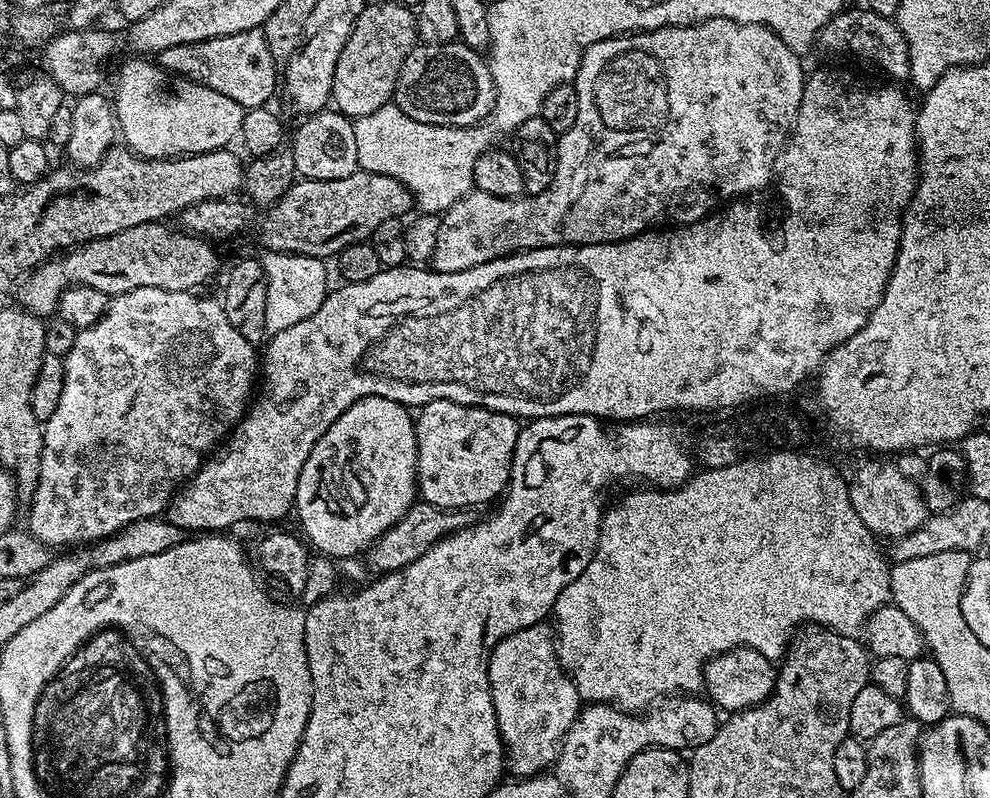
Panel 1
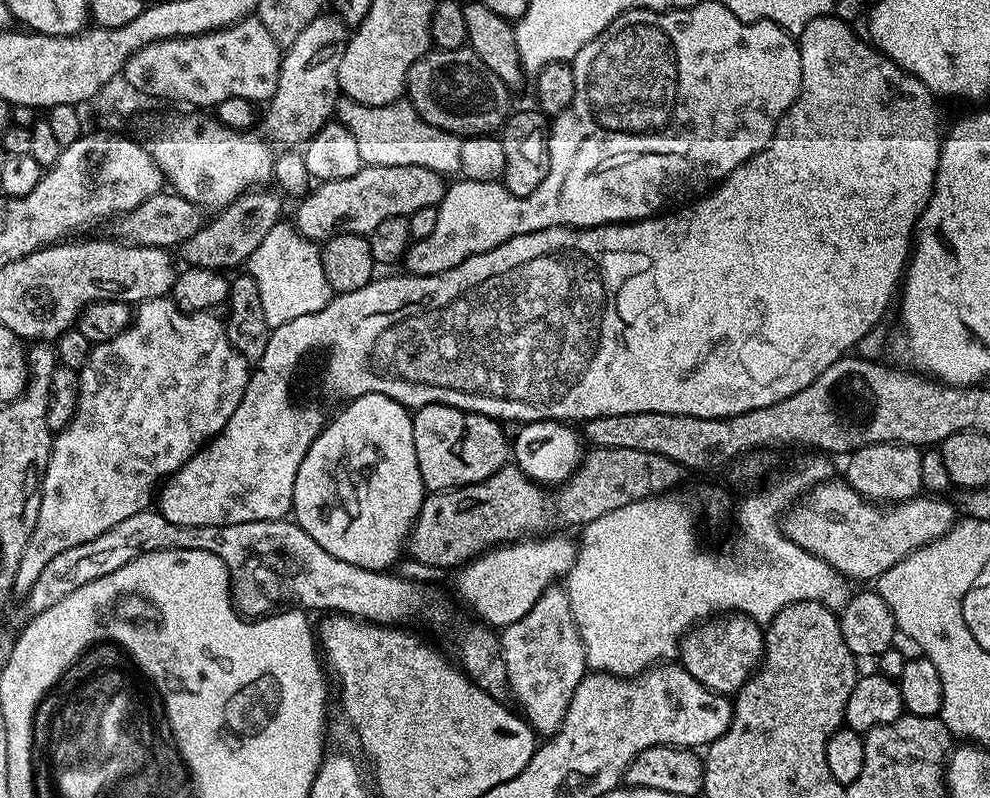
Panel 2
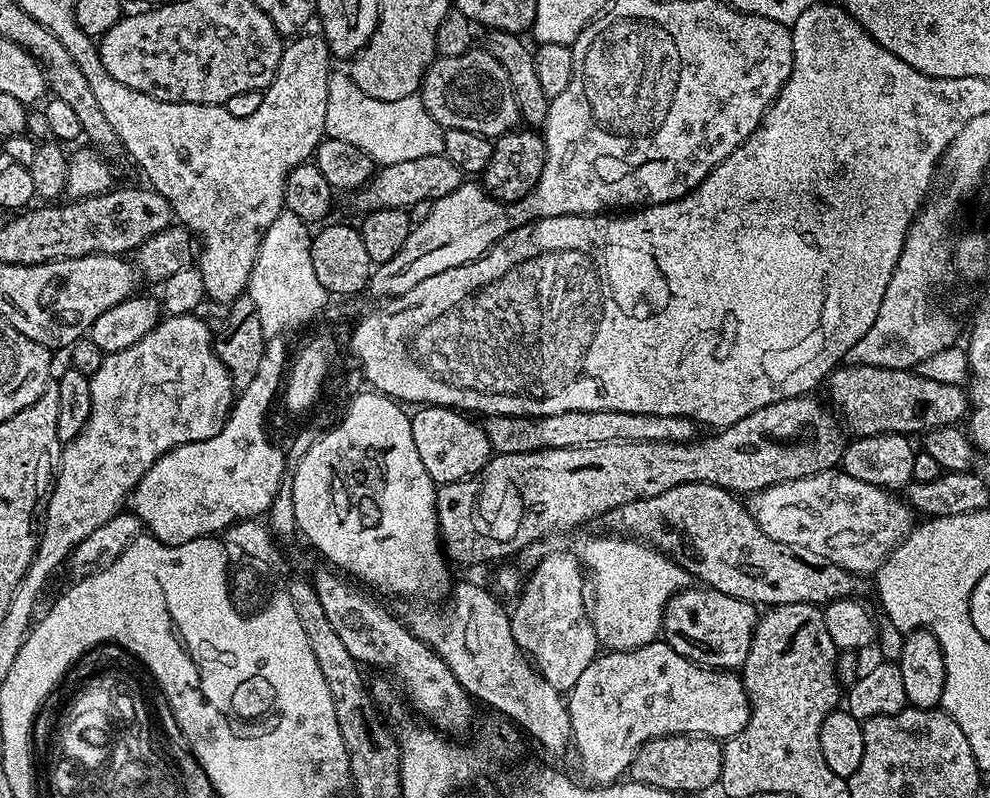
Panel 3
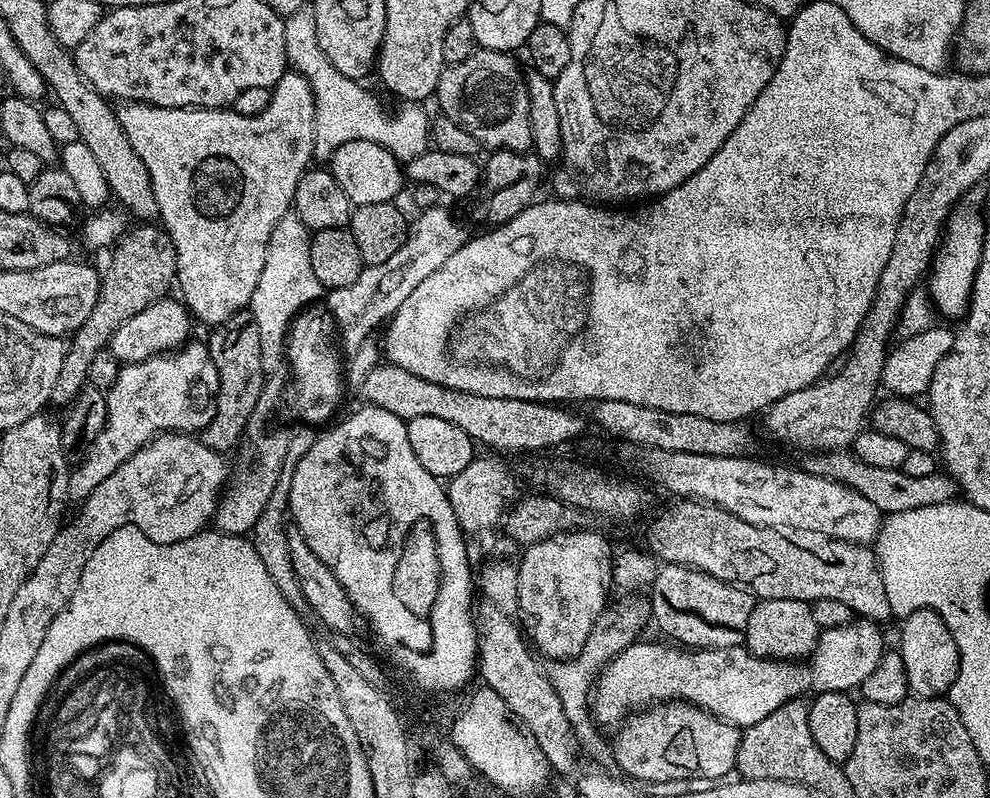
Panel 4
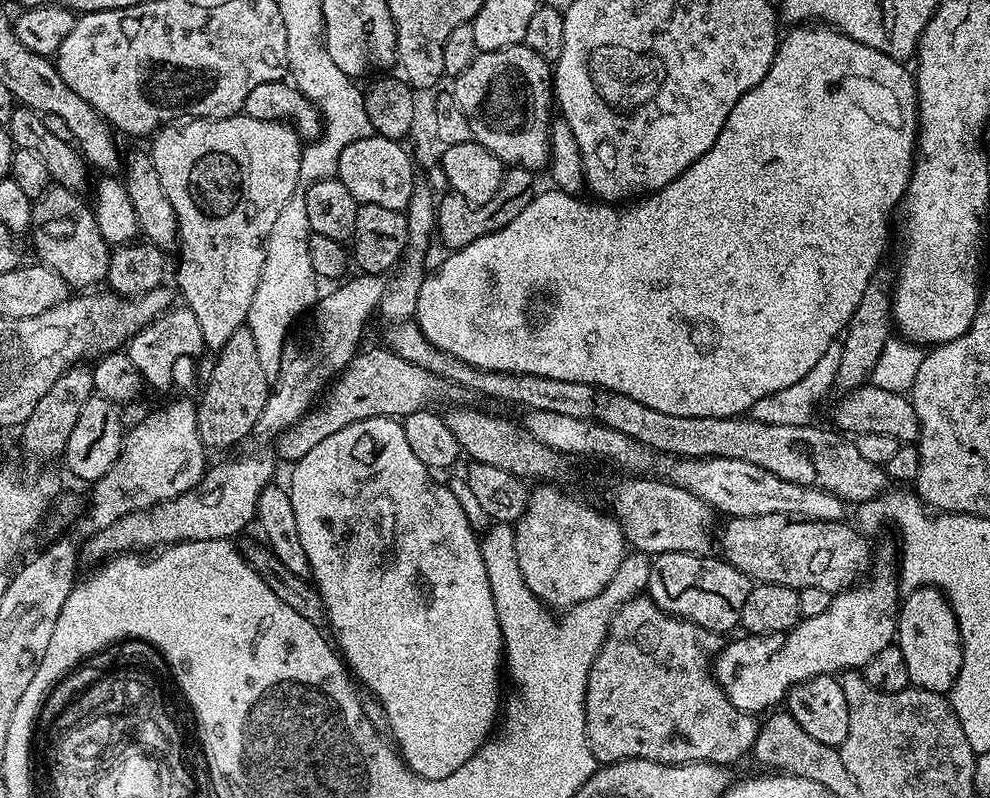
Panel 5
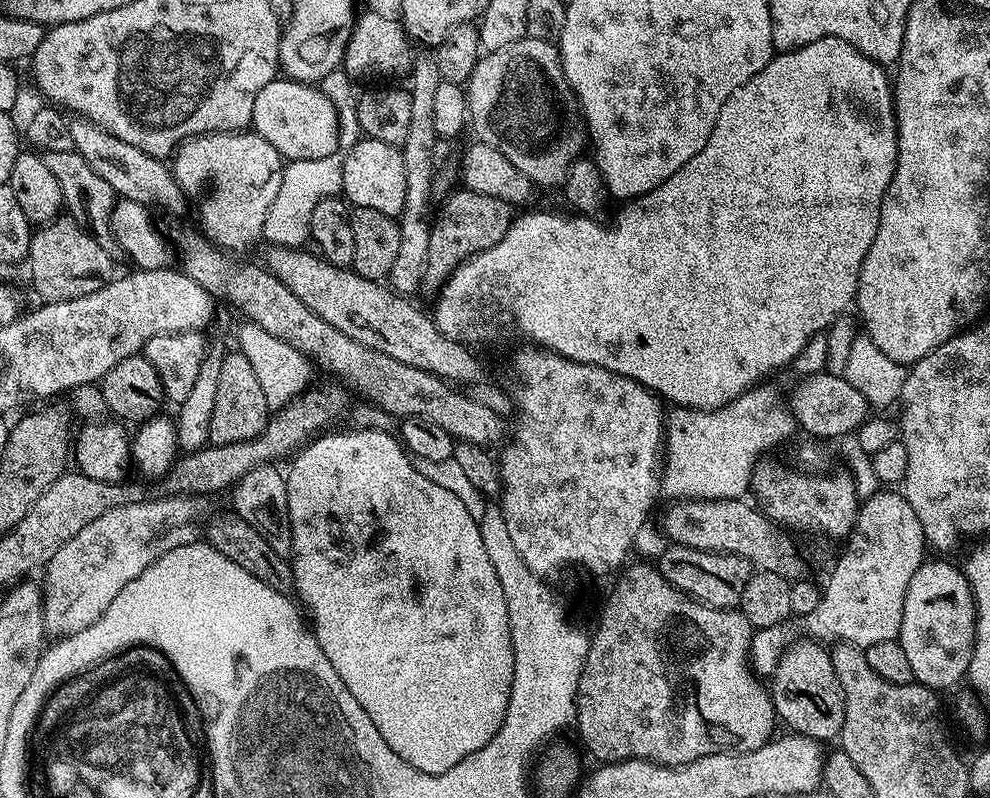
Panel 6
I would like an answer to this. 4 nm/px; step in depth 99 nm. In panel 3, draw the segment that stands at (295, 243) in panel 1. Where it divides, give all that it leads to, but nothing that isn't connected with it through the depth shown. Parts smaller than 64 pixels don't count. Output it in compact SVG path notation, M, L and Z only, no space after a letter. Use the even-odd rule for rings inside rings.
M443 154L430 155L426 158L410 158L410 162L386 164L373 175L363 188L355 193L356 208L360 214L387 208L411 210L414 202L446 198L446 194L458 190L458 186L465 183L465 180L466 173L458 170L458 166L454 166L454 162L450 162L450 158L446 158Z

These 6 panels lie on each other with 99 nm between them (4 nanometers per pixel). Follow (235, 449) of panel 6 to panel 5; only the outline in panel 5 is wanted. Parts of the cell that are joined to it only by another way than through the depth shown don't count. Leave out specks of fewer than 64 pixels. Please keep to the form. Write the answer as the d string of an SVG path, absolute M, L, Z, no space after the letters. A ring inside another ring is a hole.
M379 347L353 356L347 368L323 393L319 403L309 408L294 426L276 439L274 451L281 461L300 460L310 454L318 442L330 438L330 434L338 434L338 430L346 430L346 426L354 426L354 422L362 422L366 418L403 418L431 409L436 406L432 404L440 404L443 400L449 400L452 406L465 403L466 390L462 385L444 380L422 366L414 366L414 362L398 358L398 354L389 352L387 347Z

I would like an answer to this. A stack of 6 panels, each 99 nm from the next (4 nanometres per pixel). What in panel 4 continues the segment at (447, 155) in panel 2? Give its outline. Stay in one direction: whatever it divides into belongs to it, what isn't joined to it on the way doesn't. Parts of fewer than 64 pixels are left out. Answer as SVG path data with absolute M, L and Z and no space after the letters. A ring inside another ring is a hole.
M311 7L299 8L294 15L284 22L286 34L286 54L288 63L297 72L301 72L310 82L310 88L316 102L314 114L314 150L313 157L317 161L331 161L334 150L342 146L342 142L365 140L378 142L378 146L386 146L396 159L407 162L418 158L418 154L429 151L430 148L430 116L423 112L416 102L404 102L397 112L387 112L380 105L380 100L372 92L367 92L359 80L346 78L342 70L337 70L334 62L326 58L322 46L318 46L317 13Z

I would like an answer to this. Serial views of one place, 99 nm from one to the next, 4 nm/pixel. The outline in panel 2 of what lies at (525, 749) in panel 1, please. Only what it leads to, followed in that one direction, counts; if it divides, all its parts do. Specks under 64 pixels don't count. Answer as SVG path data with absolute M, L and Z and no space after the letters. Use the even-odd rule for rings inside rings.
M553 586L544 591L542 598L534 602L530 614L522 614L518 622L510 622L499 633L502 658L506 662L506 678L511 699L516 699L515 707L519 709L533 732L547 738L554 735L566 718L566 710L570 710L570 698L574 698L574 690L578 682L586 675L588 663L586 650L582 646L582 638L578 634L578 626L572 621L570 614L570 598L567 587Z

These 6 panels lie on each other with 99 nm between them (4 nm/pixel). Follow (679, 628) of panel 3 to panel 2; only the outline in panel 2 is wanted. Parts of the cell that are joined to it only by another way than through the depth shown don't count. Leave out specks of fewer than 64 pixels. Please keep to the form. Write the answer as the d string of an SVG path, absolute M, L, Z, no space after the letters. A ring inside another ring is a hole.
M728 614L723 618L709 618L681 636L678 660L692 677L696 678L698 682L702 682L708 689L732 696L739 692L763 660L764 633L765 629L756 621L751 620L749 616Z

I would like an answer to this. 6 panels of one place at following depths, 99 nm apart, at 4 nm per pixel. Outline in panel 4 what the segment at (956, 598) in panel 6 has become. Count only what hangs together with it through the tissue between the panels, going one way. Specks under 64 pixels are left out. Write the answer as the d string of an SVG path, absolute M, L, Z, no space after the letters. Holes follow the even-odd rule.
M929 608L914 610L914 614L903 617L901 624L904 625L900 628L898 651L902 654L902 663L906 665L909 693L943 697L952 689L960 665L958 646L954 646L954 634L946 630L946 622L942 622L937 612Z

